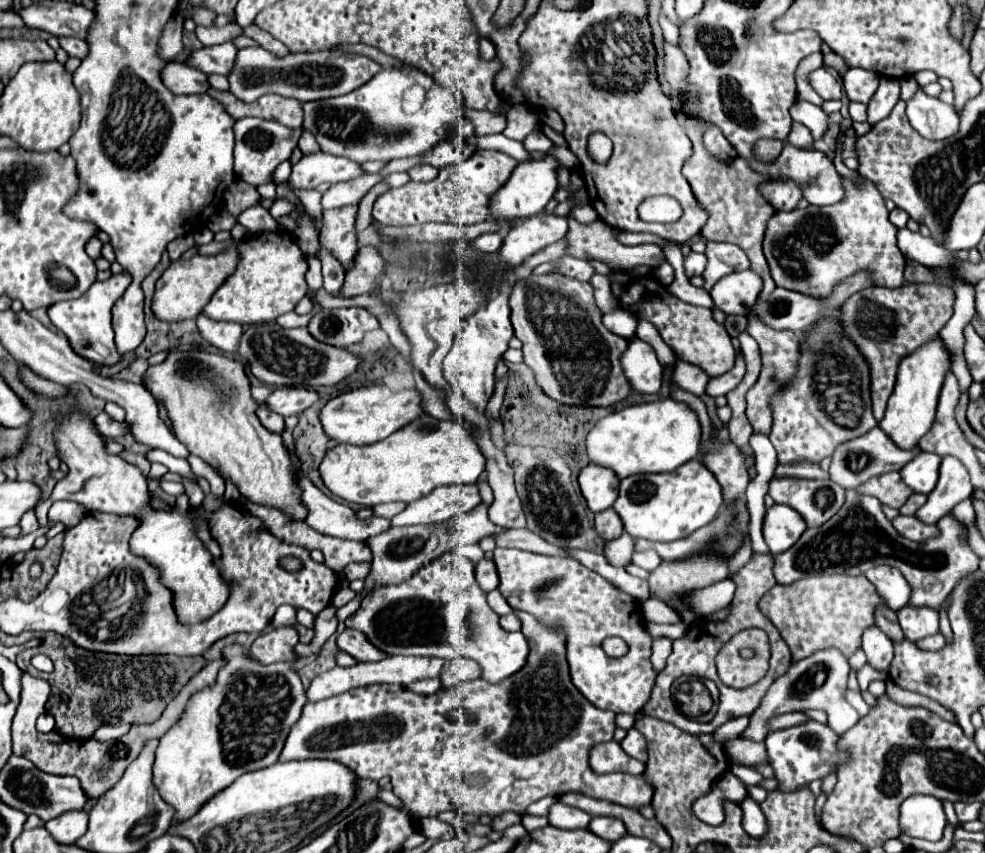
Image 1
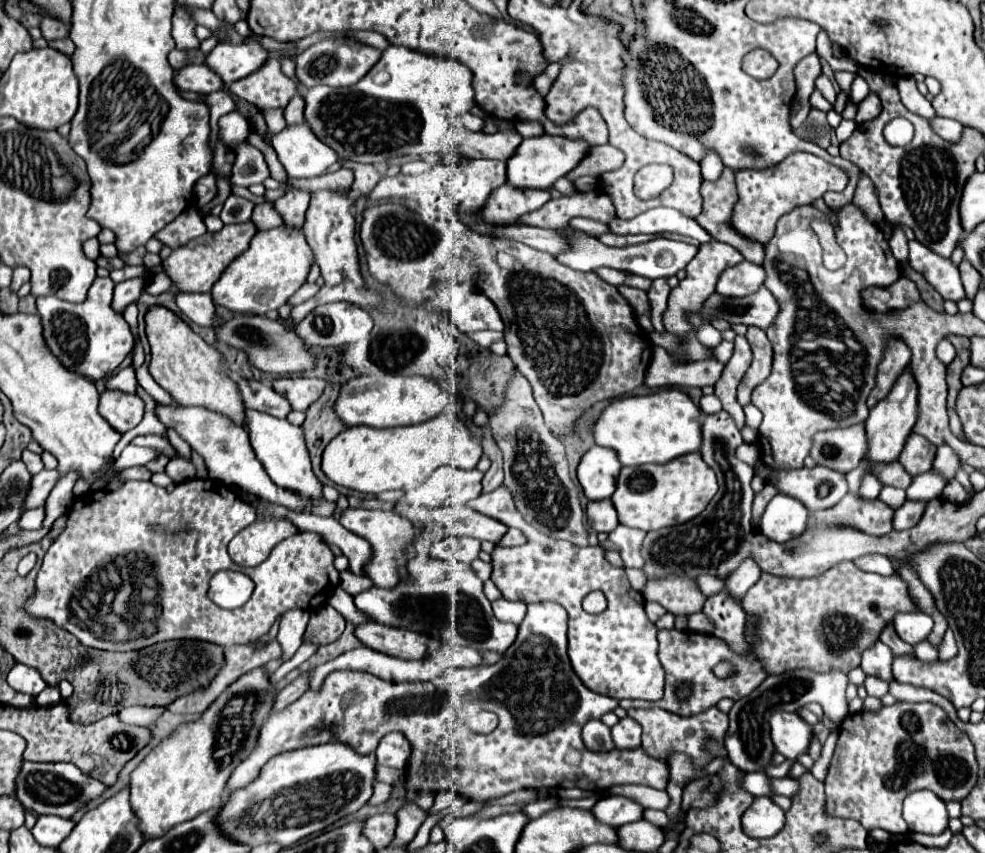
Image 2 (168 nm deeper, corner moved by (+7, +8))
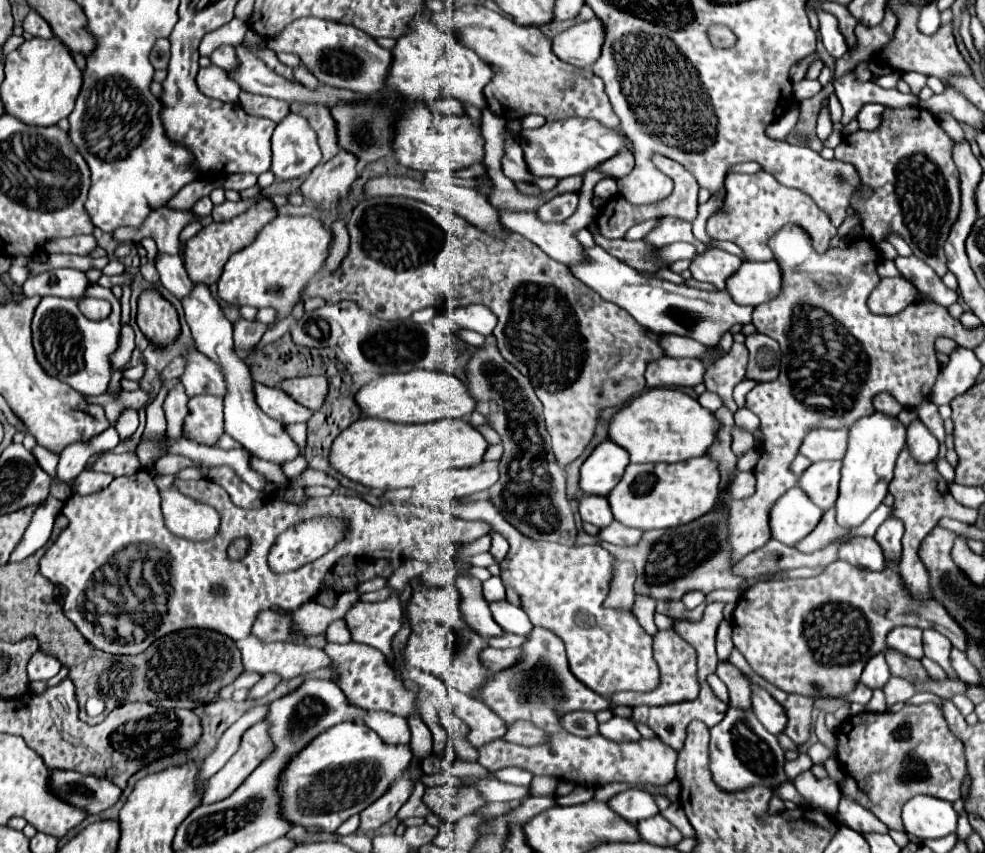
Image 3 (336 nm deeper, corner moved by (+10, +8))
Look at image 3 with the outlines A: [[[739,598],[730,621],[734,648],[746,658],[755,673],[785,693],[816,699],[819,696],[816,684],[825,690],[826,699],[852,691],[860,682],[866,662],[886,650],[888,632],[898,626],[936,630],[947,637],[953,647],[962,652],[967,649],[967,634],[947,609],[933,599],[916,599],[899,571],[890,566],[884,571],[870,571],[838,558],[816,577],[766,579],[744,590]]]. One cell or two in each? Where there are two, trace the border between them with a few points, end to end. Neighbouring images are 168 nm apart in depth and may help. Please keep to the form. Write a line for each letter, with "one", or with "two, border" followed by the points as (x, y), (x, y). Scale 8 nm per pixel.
A: one

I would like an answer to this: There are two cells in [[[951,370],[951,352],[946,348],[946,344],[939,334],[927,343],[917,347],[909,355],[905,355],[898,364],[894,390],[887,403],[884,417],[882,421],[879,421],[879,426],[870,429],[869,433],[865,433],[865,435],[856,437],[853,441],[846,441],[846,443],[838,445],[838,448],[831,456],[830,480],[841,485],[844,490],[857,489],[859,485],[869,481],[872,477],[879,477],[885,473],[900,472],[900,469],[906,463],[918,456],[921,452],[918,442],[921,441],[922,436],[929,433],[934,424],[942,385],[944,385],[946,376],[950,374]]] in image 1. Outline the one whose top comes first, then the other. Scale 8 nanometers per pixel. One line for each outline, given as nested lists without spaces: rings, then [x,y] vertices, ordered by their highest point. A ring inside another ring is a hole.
[[[940,335],[905,355],[898,364],[896,381],[879,427],[902,449],[918,446],[935,421],[939,396],[946,376],[952,370],[952,356]]]
[[[876,426],[870,429],[869,433],[856,437],[853,441],[846,441],[846,443],[838,445],[831,456],[832,463],[829,467],[829,477],[835,484],[841,485],[844,490],[857,489],[859,485],[869,481],[872,477],[879,477],[885,473],[900,472],[900,469],[911,459],[918,456],[920,452],[920,446],[907,450],[902,449],[894,443],[894,440],[887,433]]]

